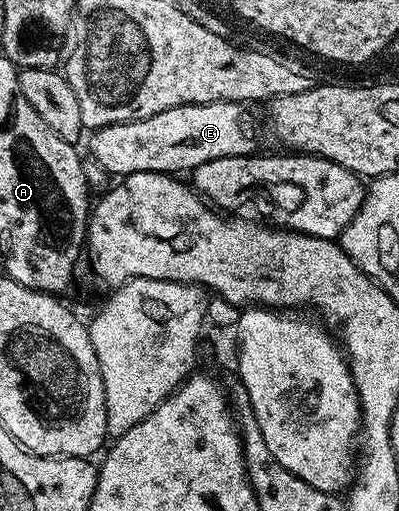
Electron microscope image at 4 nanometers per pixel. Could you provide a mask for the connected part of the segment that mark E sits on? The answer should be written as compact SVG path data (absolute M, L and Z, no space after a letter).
M210 102L169 108L145 120L106 126L90 135L90 157L111 176L146 170L175 176L180 173L178 170L193 172L201 164L221 156L254 154L255 118L247 110L250 109L241 102Z

